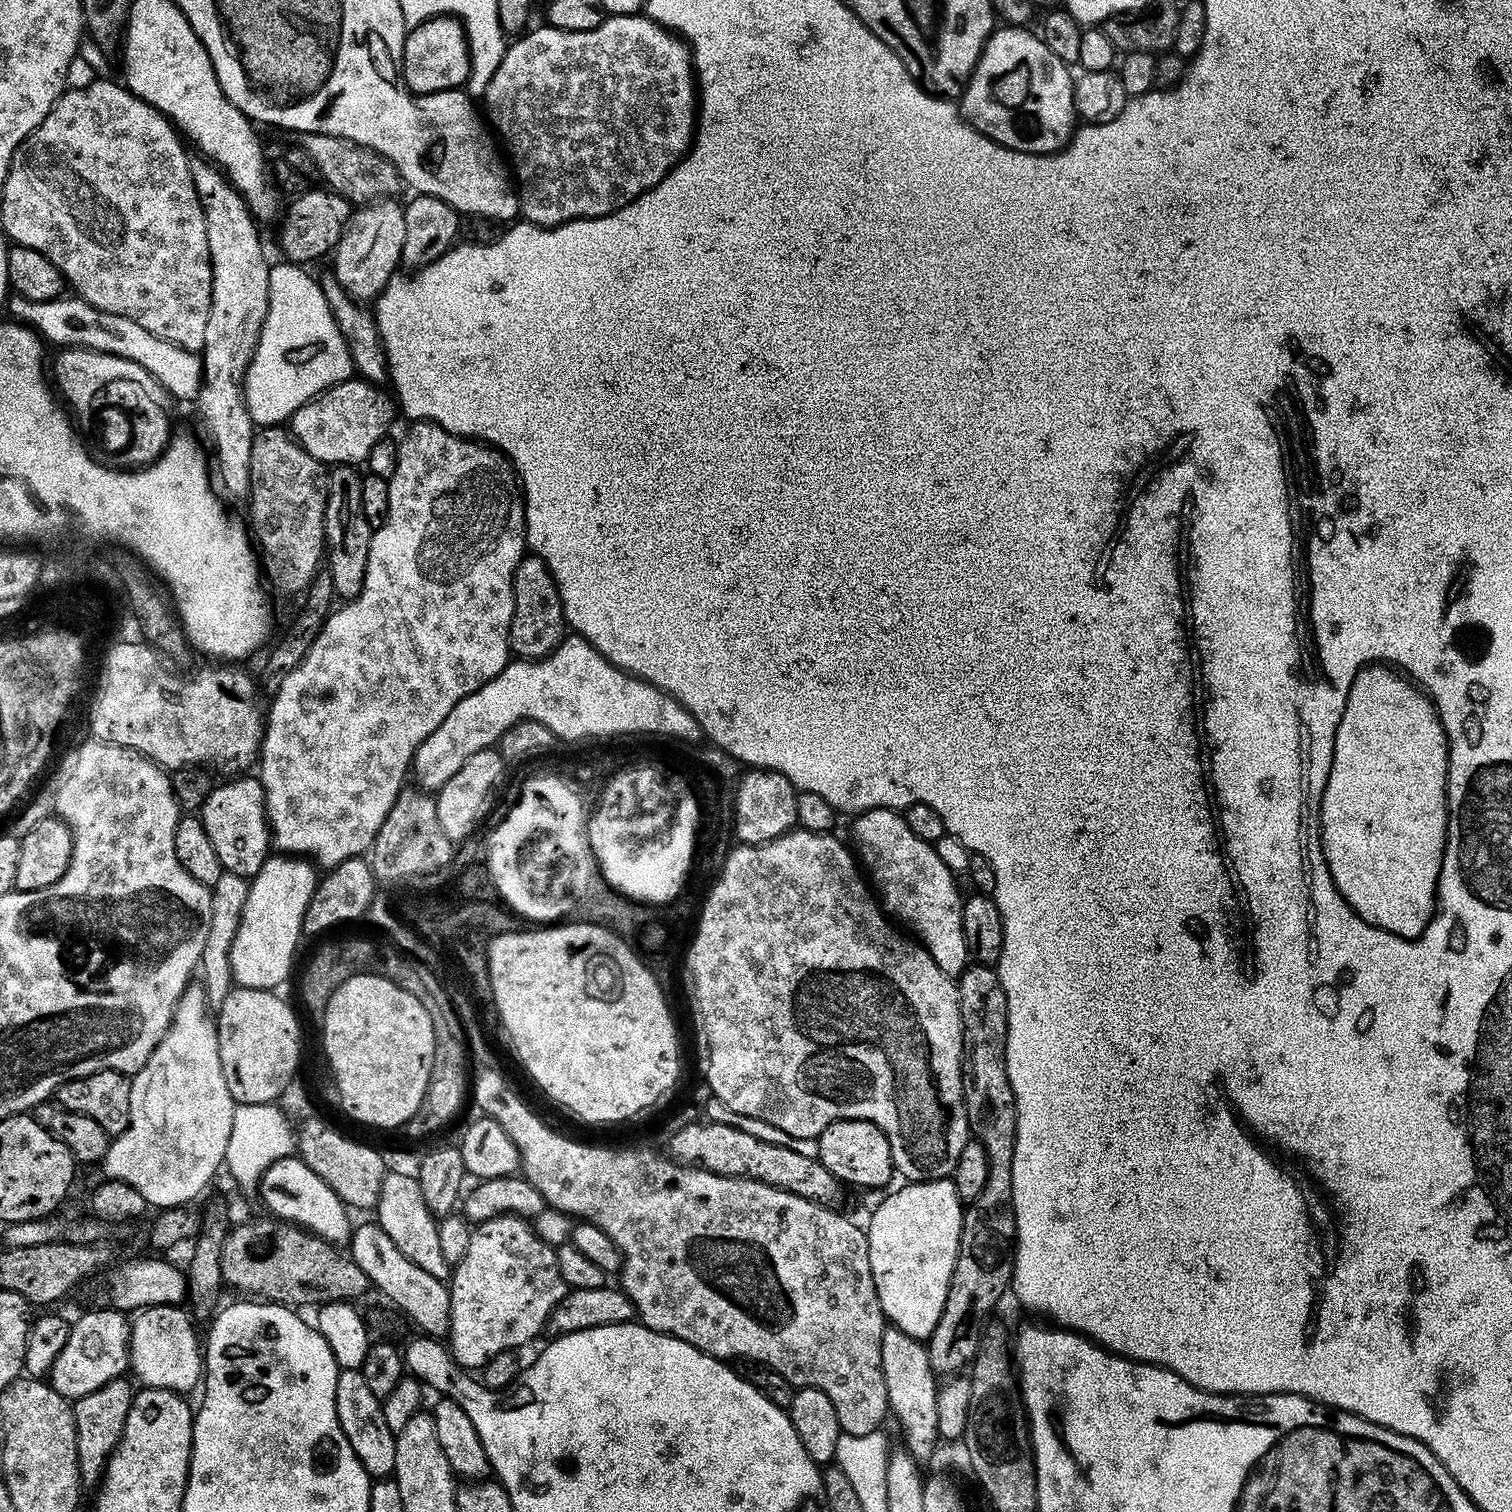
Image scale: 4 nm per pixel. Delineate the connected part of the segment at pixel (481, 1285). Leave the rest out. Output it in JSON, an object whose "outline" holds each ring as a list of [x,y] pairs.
{"outline":[[[499,1216],[471,1229],[469,1249],[450,1272],[450,1326],[446,1337],[453,1359],[467,1370],[483,1369],[494,1354],[520,1350],[541,1331],[559,1302],[570,1291],[558,1272],[556,1248],[548,1245],[522,1216]]]}

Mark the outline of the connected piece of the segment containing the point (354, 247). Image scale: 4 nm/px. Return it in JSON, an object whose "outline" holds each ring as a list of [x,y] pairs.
{"outline":[[[385,198],[372,201],[370,204],[361,205],[348,221],[348,226],[343,232],[342,238],[336,244],[332,259],[334,268],[332,274],[338,278],[338,282],[345,288],[349,296],[358,302],[373,301],[380,295],[382,289],[388,284],[391,276],[397,271],[396,266],[401,265],[401,257],[405,237],[404,209],[401,203],[394,198]]]}

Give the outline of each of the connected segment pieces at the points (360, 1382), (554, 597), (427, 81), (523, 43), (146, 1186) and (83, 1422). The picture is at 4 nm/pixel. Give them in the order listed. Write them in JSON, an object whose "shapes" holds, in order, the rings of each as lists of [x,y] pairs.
{"shapes":[[[[344,1370],[336,1377],[336,1409],[338,1422],[358,1454],[358,1462],[373,1478],[388,1478],[394,1473],[394,1446],[396,1433],[386,1426],[382,1418],[382,1401],[366,1386],[366,1378],[358,1370]]],[[[525,555],[514,574],[514,618],[510,622],[509,649],[521,660],[540,660],[549,656],[565,638],[564,607],[556,579],[542,558]]],[[[438,15],[422,21],[404,37],[404,83],[417,94],[446,92],[467,85],[472,59],[468,57],[468,39],[464,26],[451,15]]],[[[647,14],[609,15],[597,28],[585,32],[567,32],[551,26],[543,27],[536,29],[533,27],[525,31],[523,35],[513,39],[505,47],[502,62],[498,62],[498,70],[494,70],[494,78],[490,78],[486,86],[482,103],[484,103],[483,111],[486,113],[487,123],[491,125],[494,132],[494,127],[496,127],[495,135],[499,137],[502,144],[502,139],[504,139],[503,147],[506,149],[506,156],[510,161],[510,168],[515,179],[521,180],[521,184],[518,184],[519,215],[527,223],[536,224],[540,228],[557,228],[558,225],[569,224],[572,220],[590,220],[593,216],[605,216],[616,212],[642,193],[658,186],[658,182],[662,182],[664,175],[688,153],[692,146],[696,134],[698,85],[691,48],[677,33],[668,31],[649,18]]],[[[203,983],[189,984],[174,1010],[174,1018],[162,1042],[158,1042],[154,1054],[150,1054],[146,1066],[131,1077],[130,1122],[126,1130],[109,1143],[108,1153],[102,1161],[103,1175],[107,1179],[126,1182],[142,1194],[145,1205],[152,1207],[153,1204],[156,1210],[191,1205],[191,1200],[215,1178],[228,1154],[237,1103],[232,1099],[222,1074],[216,1026],[208,1011],[210,1005]]],[[[128,1378],[111,1380],[106,1382],[106,1386],[94,1390],[94,1394],[86,1394],[72,1404],[78,1442],[78,1470],[80,1479],[85,1485],[99,1485],[112,1451],[122,1438],[122,1430],[126,1426],[126,1414],[130,1414],[134,1395],[131,1383],[133,1384],[133,1381]]]]}

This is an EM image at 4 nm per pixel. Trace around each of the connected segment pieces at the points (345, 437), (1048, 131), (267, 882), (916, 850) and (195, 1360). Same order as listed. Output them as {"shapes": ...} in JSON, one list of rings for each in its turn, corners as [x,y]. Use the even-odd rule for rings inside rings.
{"shapes":[[[[349,378],[341,382],[341,384],[335,384],[332,388],[328,388],[320,395],[315,396],[313,400],[308,400],[301,408],[299,408],[296,413],[290,418],[290,431],[292,436],[298,441],[298,443],[303,446],[306,450],[306,454],[310,454],[314,458],[318,458],[321,464],[325,466],[339,466],[341,464],[350,464],[353,466],[360,466],[365,463],[370,454],[370,450],[374,446],[374,442],[385,439],[389,435],[388,427],[392,424],[392,408],[394,412],[394,400],[391,395],[388,396],[384,393],[385,389],[383,387],[377,386],[375,384],[368,383],[367,380],[362,380],[359,378]]],[[[1000,26],[993,31],[984,43],[980,61],[968,80],[958,107],[964,119],[983,136],[989,136],[994,142],[1019,152],[1046,156],[1067,148],[1073,139],[1072,131],[1078,125],[1072,89],[1074,76],[1073,73],[1068,73],[1071,72],[1069,65],[1060,61],[1036,32],[1034,34],[1028,30],[1024,26]]],[[[287,854],[269,855],[260,873],[251,877],[238,934],[230,946],[232,979],[239,987],[276,990],[291,974],[292,959],[304,932],[306,906],[317,883],[317,869],[307,859]]],[[[872,808],[869,812],[859,813],[853,820],[856,820],[852,824],[852,836],[856,839],[854,848],[878,893],[883,911],[905,929],[916,931],[915,939],[923,944],[930,958],[938,962],[942,974],[959,978],[968,967],[970,957],[966,934],[962,930],[964,900],[956,885],[957,877],[942,863],[942,858],[938,858],[935,847],[918,838],[918,834],[906,826],[899,811]]],[[[159,1304],[153,1308],[145,1308],[135,1313],[136,1321],[130,1324],[128,1337],[128,1362],[133,1377],[145,1388],[165,1388],[171,1392],[188,1394],[192,1387],[199,1385],[204,1370],[202,1340],[196,1337],[197,1325],[193,1317],[183,1307],[175,1304]]]]}

